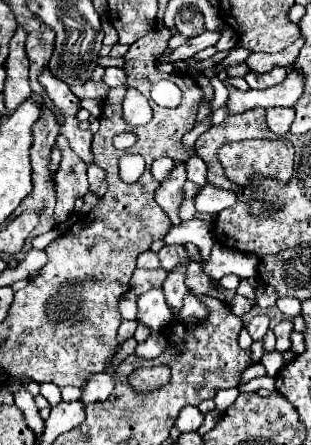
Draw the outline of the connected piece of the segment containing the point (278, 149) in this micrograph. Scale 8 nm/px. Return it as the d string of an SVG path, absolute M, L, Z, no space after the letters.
M242 140L242 142L220 148L218 158L224 166L226 176L240 186L246 186L248 178L254 176L254 172L264 174L264 176L274 176L278 180L288 182L294 170L294 148L290 140Z

